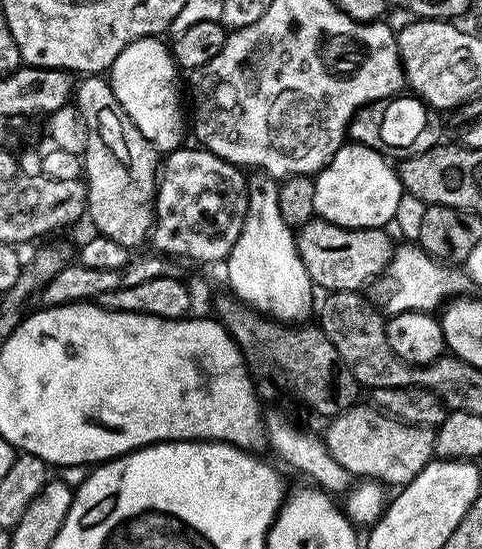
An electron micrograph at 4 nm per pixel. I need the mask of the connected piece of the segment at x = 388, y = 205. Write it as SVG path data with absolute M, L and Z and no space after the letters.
M344 143L342 148L324 168L319 169L314 177L315 216L339 224L343 228L383 228L394 221L398 214L398 204L405 195L399 173L394 167L387 165L382 151L377 148L366 148L364 144Z

